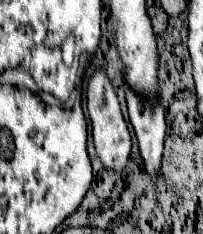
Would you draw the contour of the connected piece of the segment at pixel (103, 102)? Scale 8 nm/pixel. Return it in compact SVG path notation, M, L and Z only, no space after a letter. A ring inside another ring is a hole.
M103 68L93 72L89 82L87 82L87 110L89 110L89 118L91 118L93 142L95 142L95 148L97 148L101 162L105 164L105 168L123 170L127 160L129 160L129 154L131 154L131 134L129 134L129 128L123 120L115 88L109 82Z

